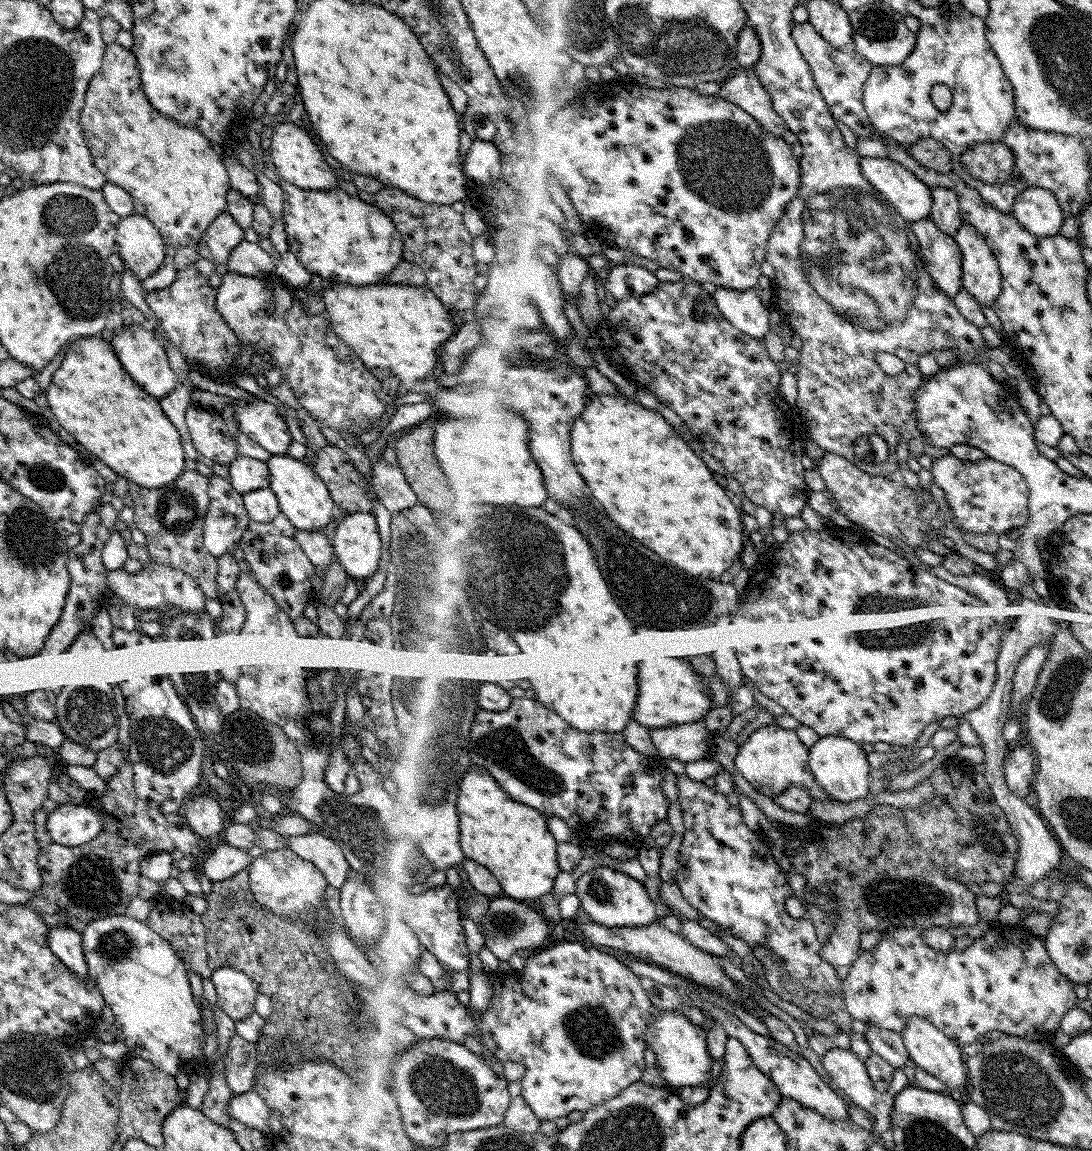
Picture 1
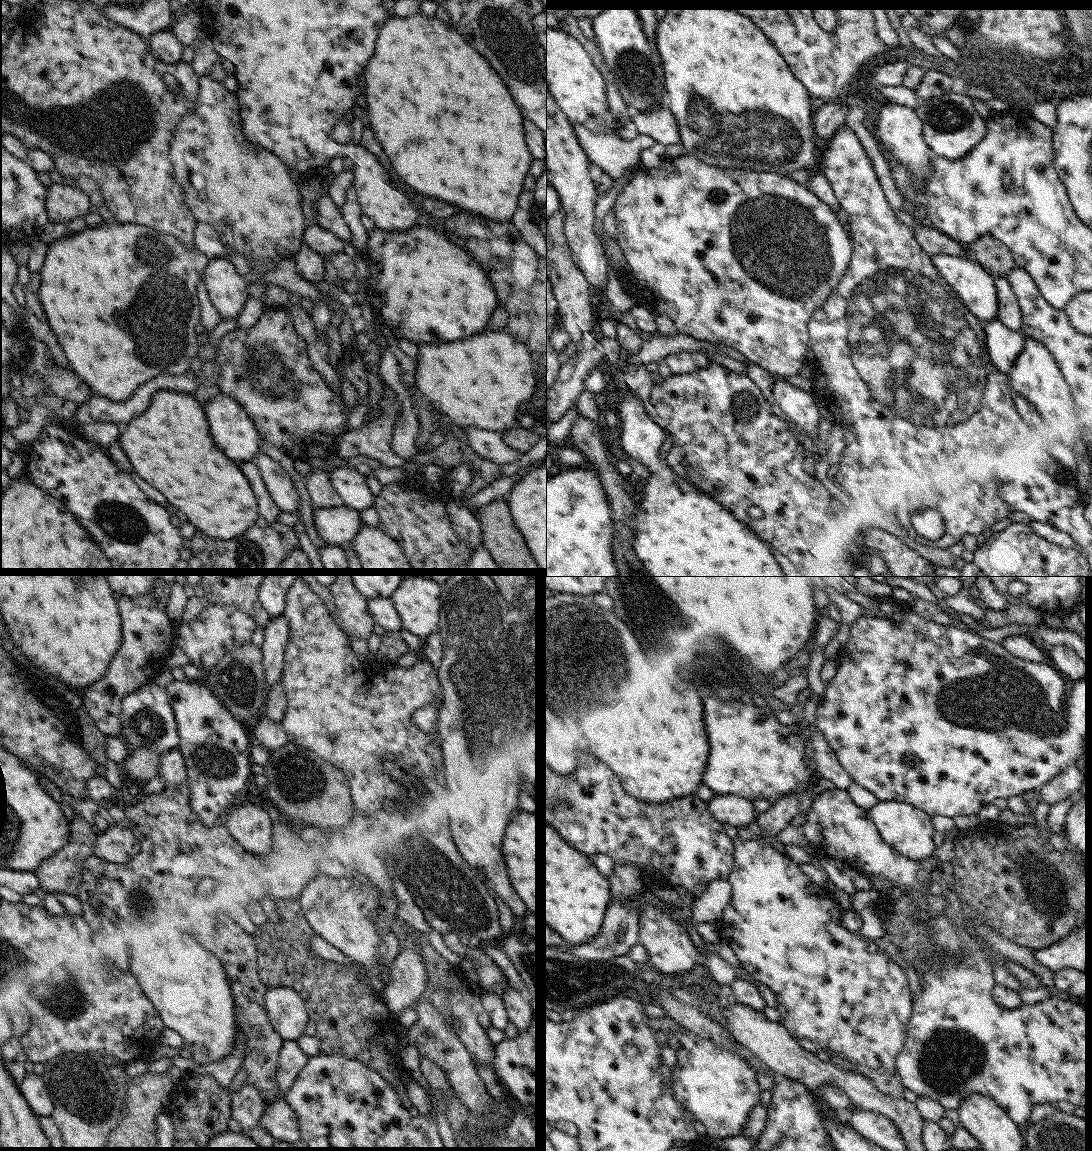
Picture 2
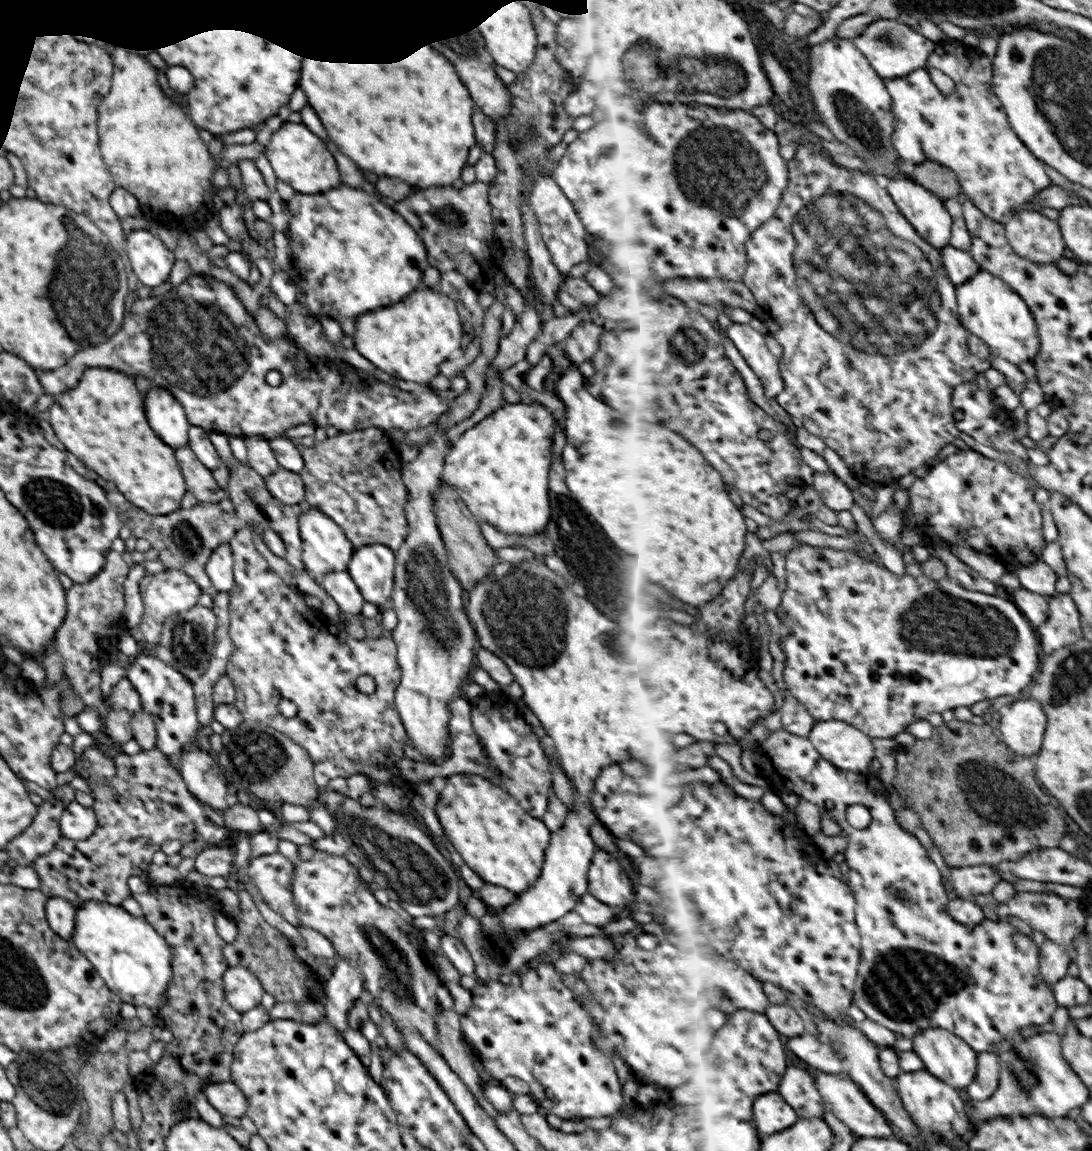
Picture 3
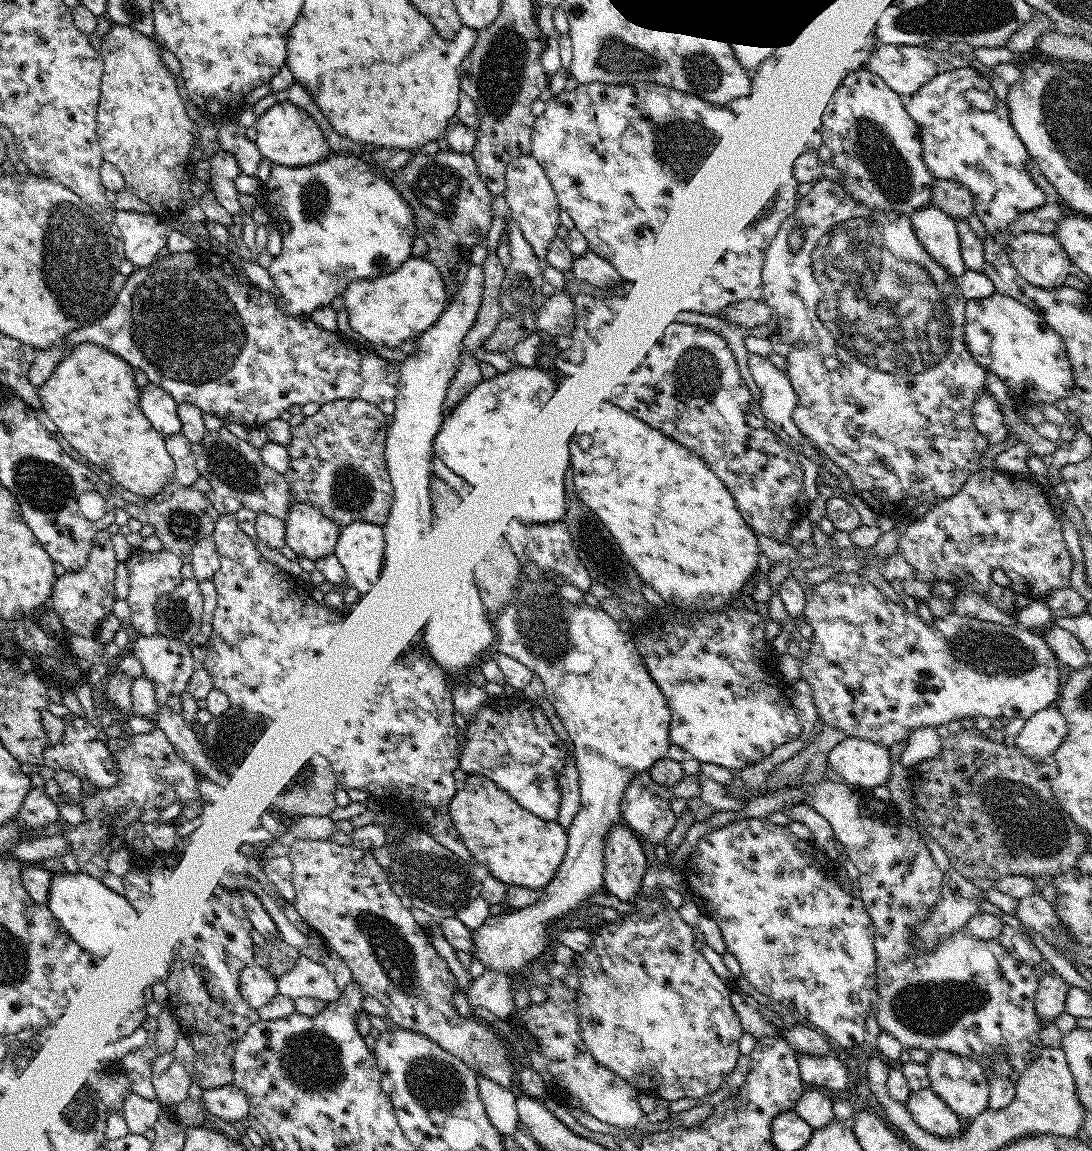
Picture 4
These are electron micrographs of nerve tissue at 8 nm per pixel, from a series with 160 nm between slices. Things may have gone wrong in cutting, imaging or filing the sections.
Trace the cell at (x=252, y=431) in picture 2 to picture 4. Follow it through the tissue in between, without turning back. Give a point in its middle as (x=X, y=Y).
(x=162, y=410)

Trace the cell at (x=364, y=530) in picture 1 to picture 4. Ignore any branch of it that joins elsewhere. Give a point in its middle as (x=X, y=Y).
(x=360, y=547)

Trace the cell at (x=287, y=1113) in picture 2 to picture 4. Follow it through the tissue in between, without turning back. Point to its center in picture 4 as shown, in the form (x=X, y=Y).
(x=228, y=1102)

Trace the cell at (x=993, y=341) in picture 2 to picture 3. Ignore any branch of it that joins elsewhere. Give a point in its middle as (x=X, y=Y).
(x=961, y=266)

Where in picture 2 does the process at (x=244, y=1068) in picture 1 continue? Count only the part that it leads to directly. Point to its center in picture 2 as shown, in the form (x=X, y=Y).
(x=291, y=1062)

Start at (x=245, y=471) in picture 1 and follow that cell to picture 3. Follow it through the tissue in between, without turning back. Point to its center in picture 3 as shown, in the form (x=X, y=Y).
(x=288, y=487)

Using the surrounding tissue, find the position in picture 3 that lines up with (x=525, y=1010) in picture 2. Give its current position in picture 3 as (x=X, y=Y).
(x=477, y=976)

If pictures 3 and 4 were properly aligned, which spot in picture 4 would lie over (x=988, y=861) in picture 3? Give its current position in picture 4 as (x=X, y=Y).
(x=998, y=879)

